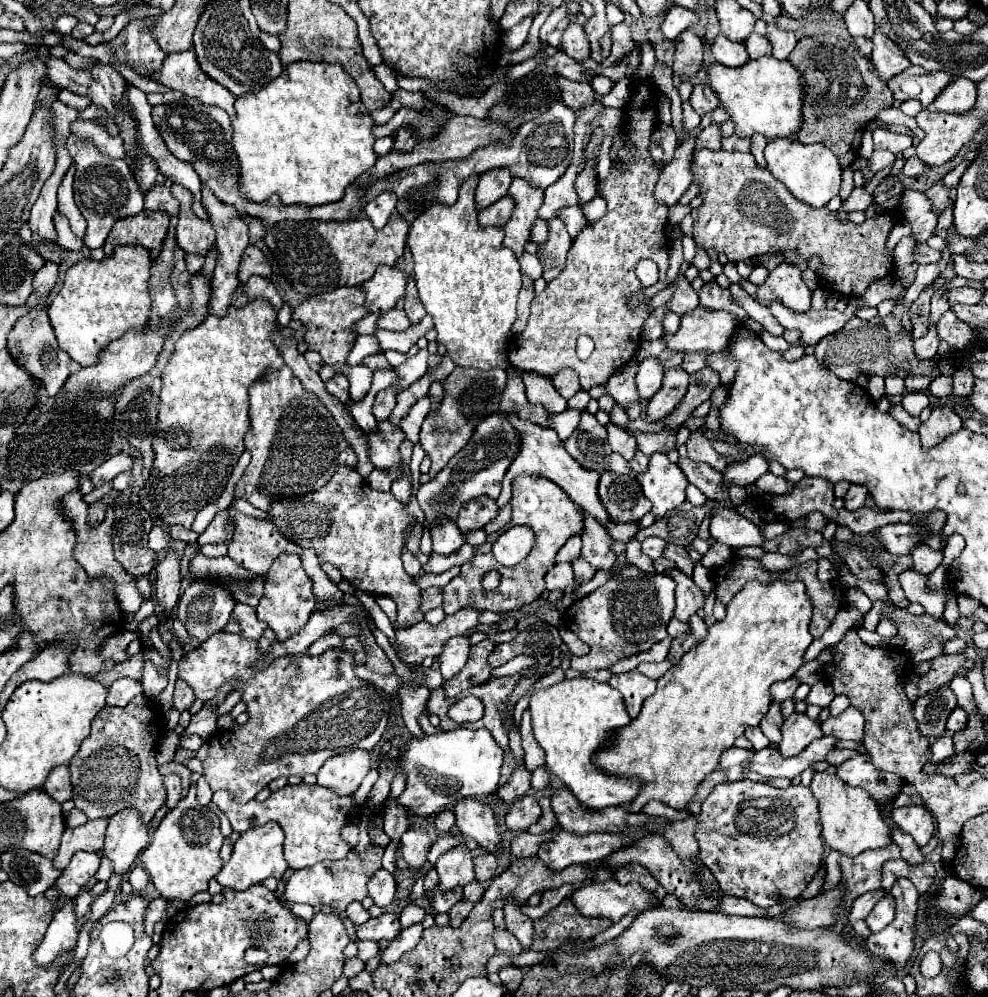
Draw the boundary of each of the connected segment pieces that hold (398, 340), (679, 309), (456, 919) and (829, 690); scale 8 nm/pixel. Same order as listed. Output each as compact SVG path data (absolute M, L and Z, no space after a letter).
M425 315L417 325L411 325L407 331L401 333L389 333L389 331L375 331L375 337L379 339L379 345L383 351L393 349L399 353L407 353L411 345L415 345L419 341L419 337L423 337L429 329L433 329L433 317Z
M679 275L675 279L675 283L671 283L675 287L675 295L673 299L669 301L669 309L677 315L687 315L691 313L697 305L699 305L699 299L697 299L697 293L695 289L691 287L691 283L685 279L685 275Z
M461 899L459 903L455 903L449 911L449 927L461 927L461 923L465 921L465 917L471 913L473 909L473 903L467 901L467 899Z
M817 681L815 685L811 685L811 691L809 691L805 703L807 703L807 705L827 707L833 697L835 697L835 695L833 695L833 687L831 687L827 681L825 681L825 683L823 683L823 681Z

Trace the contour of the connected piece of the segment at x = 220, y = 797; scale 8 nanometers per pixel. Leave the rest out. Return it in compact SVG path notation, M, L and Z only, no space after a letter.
M285 785L283 789L269 795L267 801L249 801L249 803L237 803L227 789L213 793L213 803L227 815L231 827L235 833L245 833L247 829L259 827L267 821L275 821L281 825L285 833L285 859L291 869L305 869L321 861L337 861L343 859L349 853L349 845L341 839L341 829L359 819L359 805L353 803L355 793L341 797L329 787L323 785Z

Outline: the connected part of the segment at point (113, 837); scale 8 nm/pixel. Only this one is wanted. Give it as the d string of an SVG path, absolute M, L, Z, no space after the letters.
M127 807L121 809L113 819L109 819L109 827L105 833L105 857L111 859L115 873L127 873L135 857L149 845L149 829L143 823L137 809Z

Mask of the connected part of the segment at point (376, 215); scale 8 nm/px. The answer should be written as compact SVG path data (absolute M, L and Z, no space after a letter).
M381 193L381 195L375 197L369 205L365 205L363 211L365 211L365 215L371 219L373 227L375 227L375 229L381 229L381 227L387 223L389 215L395 211L395 203L397 203L395 193Z

